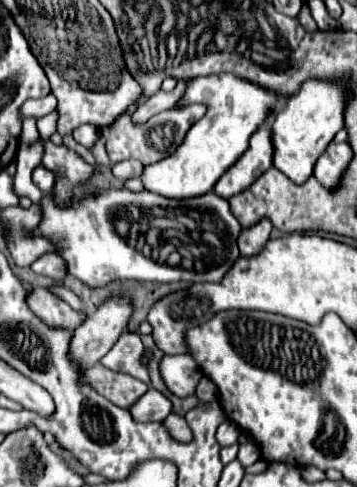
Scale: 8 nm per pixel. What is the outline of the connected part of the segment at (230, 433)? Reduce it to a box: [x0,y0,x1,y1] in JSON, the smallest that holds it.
[217,421,239,447]

